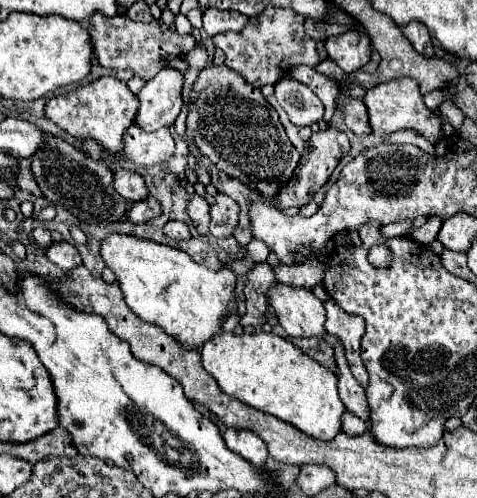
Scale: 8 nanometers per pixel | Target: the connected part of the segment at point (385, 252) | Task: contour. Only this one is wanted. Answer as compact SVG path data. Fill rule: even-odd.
M373 246L371 248L371 266L375 268L387 268L391 264L391 258L393 258L393 252L387 248L387 246Z

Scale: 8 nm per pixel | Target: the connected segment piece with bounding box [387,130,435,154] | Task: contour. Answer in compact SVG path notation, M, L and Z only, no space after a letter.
M399 130L399 132L395 132L395 134L389 134L389 138L387 138L389 142L395 142L395 144L413 144L413 146L417 146L417 148L421 148L423 152L427 152L427 154L433 154L435 152L435 146L431 144L431 142L427 142L419 132L415 132L415 130Z

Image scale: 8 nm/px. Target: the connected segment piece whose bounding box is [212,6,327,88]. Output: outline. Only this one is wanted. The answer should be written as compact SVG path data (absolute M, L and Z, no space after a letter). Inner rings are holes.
M267 6L263 14L257 14L255 18L249 18L249 24L241 32L225 32L212 38L215 47L225 52L225 64L239 72L245 82L253 86L265 86L275 84L283 76L289 74L289 70L297 64L317 66L327 58L327 50L323 42L313 42L303 30L305 18L301 14L295 14L291 8L273 8Z

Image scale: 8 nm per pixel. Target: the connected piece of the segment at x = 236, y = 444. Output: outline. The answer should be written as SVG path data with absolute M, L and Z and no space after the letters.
M227 428L225 434L225 444L229 450L237 452L239 456L243 456L245 460L249 460L255 466L263 466L269 452L265 448L265 442L251 430L237 430L237 428Z

